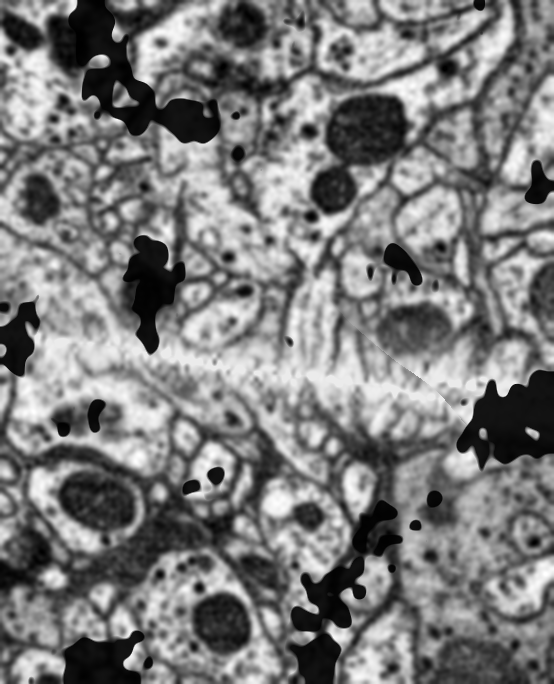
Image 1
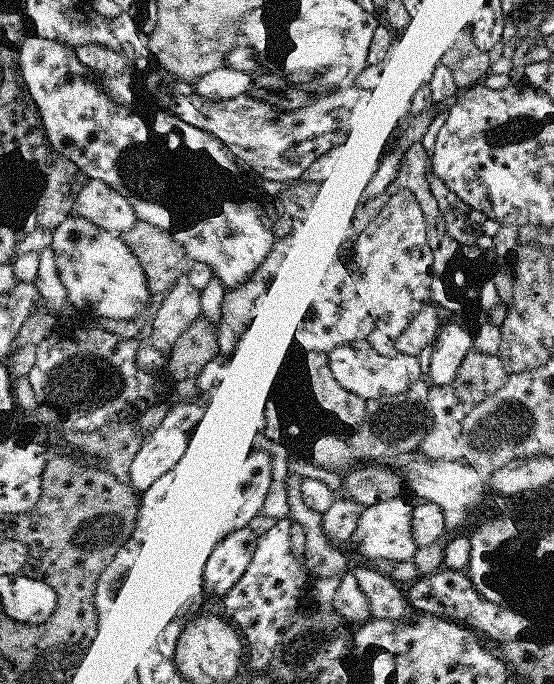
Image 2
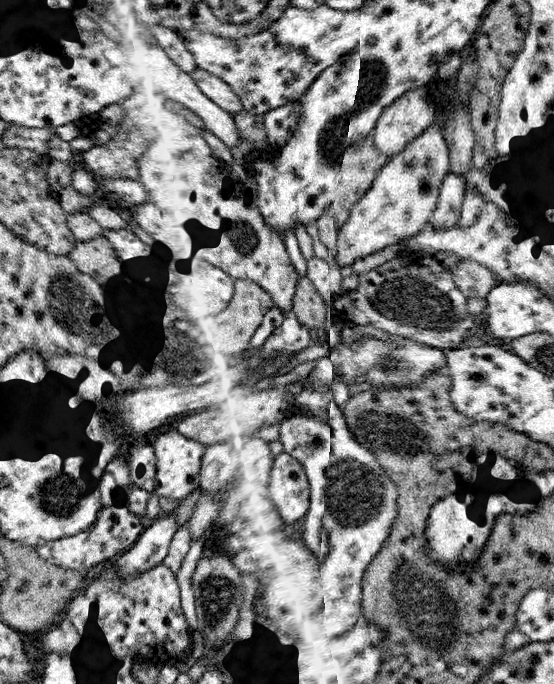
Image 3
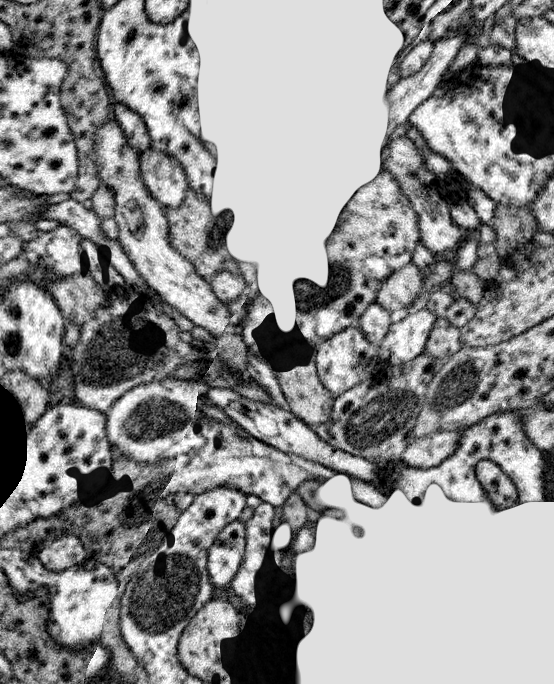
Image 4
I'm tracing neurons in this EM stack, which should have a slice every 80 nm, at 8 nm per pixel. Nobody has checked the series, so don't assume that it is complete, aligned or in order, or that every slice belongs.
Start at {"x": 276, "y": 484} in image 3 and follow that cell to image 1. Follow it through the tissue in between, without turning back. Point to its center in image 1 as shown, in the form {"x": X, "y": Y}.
{"x": 359, "y": 485}

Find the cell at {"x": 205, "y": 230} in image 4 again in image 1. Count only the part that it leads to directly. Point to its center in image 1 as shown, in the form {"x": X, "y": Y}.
{"x": 374, "y": 227}

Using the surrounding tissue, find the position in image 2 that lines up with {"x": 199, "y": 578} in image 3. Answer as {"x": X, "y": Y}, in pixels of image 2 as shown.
{"x": 317, "y": 641}

